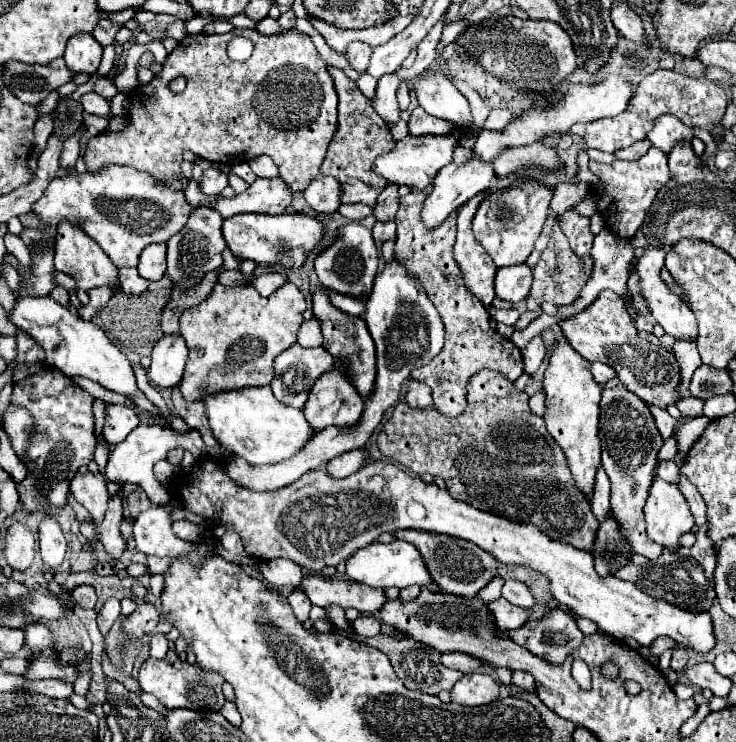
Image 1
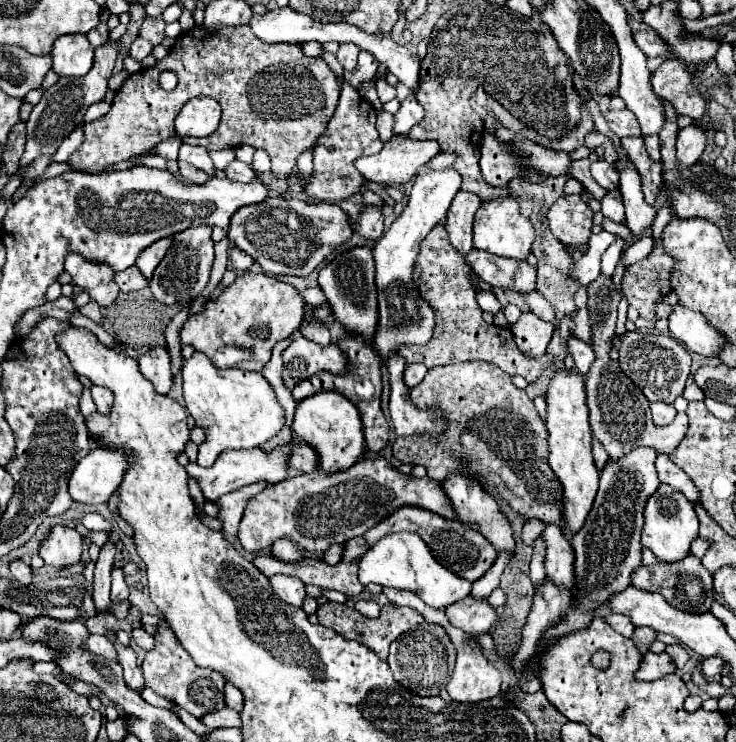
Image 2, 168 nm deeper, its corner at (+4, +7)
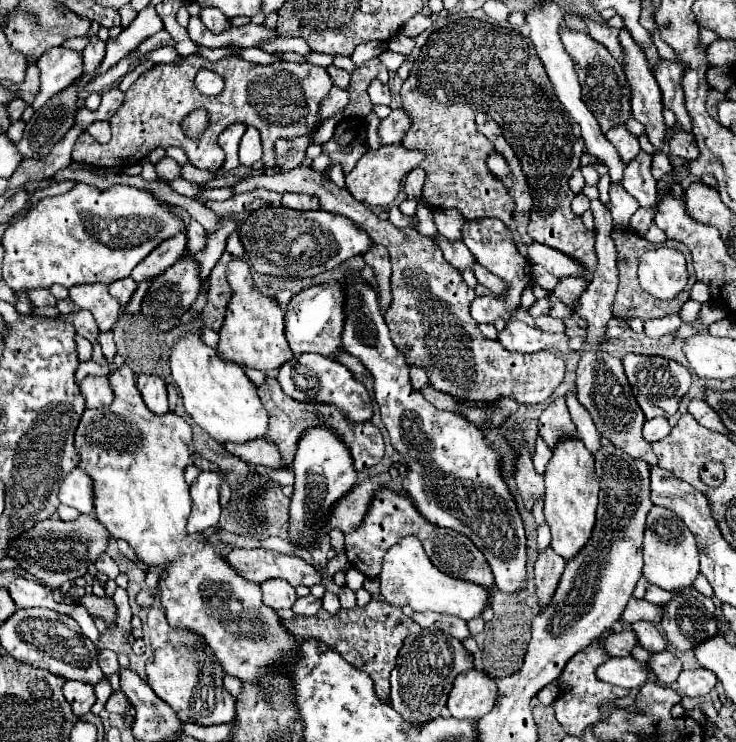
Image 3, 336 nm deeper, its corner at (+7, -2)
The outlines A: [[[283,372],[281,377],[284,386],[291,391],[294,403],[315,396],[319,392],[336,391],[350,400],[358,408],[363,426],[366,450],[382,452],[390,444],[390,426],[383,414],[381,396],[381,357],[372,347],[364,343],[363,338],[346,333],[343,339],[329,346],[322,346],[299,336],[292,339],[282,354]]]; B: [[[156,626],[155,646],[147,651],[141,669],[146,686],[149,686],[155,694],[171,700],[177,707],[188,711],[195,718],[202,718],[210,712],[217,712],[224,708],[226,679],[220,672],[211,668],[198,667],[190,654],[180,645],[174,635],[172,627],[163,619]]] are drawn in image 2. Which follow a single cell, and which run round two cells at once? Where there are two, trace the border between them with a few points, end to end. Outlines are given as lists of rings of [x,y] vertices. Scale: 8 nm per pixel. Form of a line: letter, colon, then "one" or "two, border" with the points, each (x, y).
A: two, border (337, 343), (348, 358), (345, 372), (337, 374), (320, 370), (299, 382), (291, 391)
B: one

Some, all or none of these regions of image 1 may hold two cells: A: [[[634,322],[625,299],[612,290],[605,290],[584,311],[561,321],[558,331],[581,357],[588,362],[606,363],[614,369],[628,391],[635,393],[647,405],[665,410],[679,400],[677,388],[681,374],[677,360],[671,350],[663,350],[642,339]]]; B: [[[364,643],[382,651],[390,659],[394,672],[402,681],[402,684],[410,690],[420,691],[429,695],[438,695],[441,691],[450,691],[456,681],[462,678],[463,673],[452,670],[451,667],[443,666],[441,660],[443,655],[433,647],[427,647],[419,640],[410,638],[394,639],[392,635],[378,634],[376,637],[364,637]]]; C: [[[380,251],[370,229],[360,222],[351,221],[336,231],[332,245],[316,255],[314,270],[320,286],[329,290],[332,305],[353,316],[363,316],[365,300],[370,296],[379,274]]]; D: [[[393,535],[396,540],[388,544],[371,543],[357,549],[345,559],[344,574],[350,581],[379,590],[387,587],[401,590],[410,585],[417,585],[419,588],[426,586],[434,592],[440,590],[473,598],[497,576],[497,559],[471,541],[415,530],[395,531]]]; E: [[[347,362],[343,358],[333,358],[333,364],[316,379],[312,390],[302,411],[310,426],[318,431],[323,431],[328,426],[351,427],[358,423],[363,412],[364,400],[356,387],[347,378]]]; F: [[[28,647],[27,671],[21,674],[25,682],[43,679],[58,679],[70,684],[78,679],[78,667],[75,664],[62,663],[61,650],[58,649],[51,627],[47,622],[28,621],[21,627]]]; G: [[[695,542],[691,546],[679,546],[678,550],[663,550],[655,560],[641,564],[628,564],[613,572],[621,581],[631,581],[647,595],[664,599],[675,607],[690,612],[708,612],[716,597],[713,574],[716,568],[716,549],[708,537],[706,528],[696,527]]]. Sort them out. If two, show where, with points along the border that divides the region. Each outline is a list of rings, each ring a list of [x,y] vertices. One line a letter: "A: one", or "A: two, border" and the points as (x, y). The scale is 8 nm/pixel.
A: one
B: one
C: two, border (329, 291), (336, 290), (361, 296), (365, 299)
D: two, border (396, 540), (409, 541), (417, 549), (430, 575), (432, 584), (437, 589)
E: one
F: one
G: one

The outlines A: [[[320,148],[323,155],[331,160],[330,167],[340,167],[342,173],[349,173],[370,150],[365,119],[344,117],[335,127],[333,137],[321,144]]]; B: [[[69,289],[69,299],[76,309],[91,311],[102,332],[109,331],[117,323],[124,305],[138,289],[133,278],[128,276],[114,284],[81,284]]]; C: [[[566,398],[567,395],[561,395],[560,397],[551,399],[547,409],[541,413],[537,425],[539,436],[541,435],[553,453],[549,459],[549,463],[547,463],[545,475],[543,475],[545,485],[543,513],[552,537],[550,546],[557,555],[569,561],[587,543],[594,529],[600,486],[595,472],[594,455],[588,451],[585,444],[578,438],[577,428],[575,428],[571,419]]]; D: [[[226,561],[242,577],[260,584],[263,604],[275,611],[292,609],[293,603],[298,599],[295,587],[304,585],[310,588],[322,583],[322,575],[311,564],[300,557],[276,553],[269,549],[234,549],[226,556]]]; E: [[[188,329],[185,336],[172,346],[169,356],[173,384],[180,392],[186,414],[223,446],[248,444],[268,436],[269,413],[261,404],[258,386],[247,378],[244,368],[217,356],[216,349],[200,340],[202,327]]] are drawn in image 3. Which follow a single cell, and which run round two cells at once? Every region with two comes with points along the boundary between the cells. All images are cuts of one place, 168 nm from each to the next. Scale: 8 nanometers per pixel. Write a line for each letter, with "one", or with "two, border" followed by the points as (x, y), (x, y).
A: one
B: two, border (108, 285), (108, 292), (123, 306)
C: two, border (577, 437), (573, 435), (561, 437), (551, 448)
D: two, border (260, 584), (264, 580), (278, 577), (286, 580), (294, 588)
E: one

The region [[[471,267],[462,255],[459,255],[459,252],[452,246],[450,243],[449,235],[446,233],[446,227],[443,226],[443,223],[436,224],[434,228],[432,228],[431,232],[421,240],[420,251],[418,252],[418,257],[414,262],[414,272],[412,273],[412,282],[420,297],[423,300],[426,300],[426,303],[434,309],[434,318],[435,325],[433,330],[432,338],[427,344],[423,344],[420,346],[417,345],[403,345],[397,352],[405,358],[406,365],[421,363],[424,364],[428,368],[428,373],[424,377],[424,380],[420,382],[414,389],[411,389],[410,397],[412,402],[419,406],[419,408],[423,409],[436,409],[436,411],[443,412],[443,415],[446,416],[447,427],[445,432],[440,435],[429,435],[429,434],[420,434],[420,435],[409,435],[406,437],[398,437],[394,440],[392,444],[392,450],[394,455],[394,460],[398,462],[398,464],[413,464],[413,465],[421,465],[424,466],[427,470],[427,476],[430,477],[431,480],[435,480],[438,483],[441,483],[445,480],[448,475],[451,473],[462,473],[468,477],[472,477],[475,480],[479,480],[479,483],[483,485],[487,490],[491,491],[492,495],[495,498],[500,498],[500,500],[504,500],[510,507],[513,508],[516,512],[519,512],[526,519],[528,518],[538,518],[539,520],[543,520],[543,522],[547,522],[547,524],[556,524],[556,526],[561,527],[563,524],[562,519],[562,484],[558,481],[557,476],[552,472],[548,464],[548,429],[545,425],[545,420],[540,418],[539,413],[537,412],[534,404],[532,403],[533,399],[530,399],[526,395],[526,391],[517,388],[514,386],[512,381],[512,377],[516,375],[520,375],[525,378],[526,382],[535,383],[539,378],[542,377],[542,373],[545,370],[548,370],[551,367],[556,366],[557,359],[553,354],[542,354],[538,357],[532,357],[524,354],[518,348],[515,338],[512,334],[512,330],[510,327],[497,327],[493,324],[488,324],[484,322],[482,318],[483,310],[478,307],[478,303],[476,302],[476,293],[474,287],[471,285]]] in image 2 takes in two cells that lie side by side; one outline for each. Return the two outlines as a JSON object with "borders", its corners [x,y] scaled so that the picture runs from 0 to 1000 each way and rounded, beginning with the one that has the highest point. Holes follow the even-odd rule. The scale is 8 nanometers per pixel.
{"borders":[[[[602,301],[592,302],[572,323],[571,338],[563,353],[560,380],[571,400],[590,416],[591,438],[580,464],[548,465],[539,474],[550,482],[552,492],[572,489],[582,497],[632,487],[659,487],[673,491],[683,501],[698,508],[707,505],[715,515],[727,516],[736,503],[755,493],[751,477],[723,481],[704,469],[693,441],[675,441],[658,434],[656,418],[649,414],[647,395],[640,384],[640,360],[611,327]]],[[[632,487],[607,493],[594,493],[587,497],[582,497],[582,503],[576,508],[576,512],[564,520],[563,524],[558,524],[557,535],[560,542],[563,542],[565,547],[569,547],[569,550],[592,551],[592,554],[602,555],[602,559],[606,561],[607,575],[605,582],[598,586],[571,585],[538,590],[531,602],[535,613],[534,617],[538,623],[541,623],[541,625],[571,625],[579,631],[580,642],[595,651],[605,647],[605,644],[613,637],[620,636],[632,639],[636,643],[651,647],[651,651],[654,651],[662,660],[667,662],[673,671],[685,674],[690,678],[690,681],[693,681],[693,683],[697,685],[697,687],[705,690],[705,693],[712,695],[715,699],[731,698],[735,702],[738,701],[738,704],[743,704],[743,706],[755,706],[755,709],[762,710],[766,704],[764,699],[764,652],[758,648],[757,642],[753,636],[750,636],[750,632],[745,625],[745,578],[742,577],[740,566],[736,566],[734,559],[731,559],[732,557],[723,543],[724,538],[720,538],[715,532],[715,527],[698,520],[693,505],[683,501],[683,499],[677,496],[677,493],[673,493],[673,491],[659,487]]]]}

